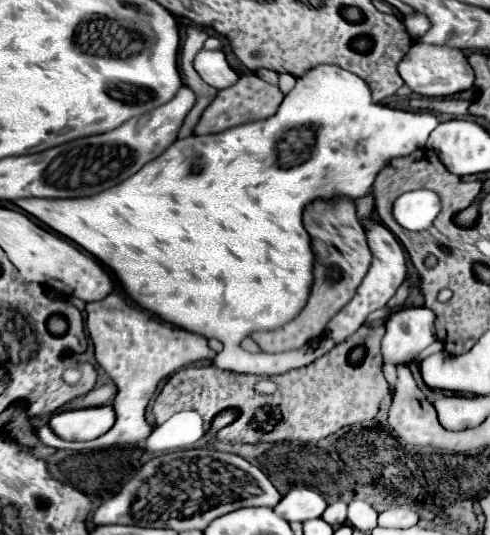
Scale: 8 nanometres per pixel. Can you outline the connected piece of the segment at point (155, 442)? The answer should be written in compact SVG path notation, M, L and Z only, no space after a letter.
M179 412L165 424L155 426L147 438L149 452L173 452L189 448L205 434L203 418L197 412Z

